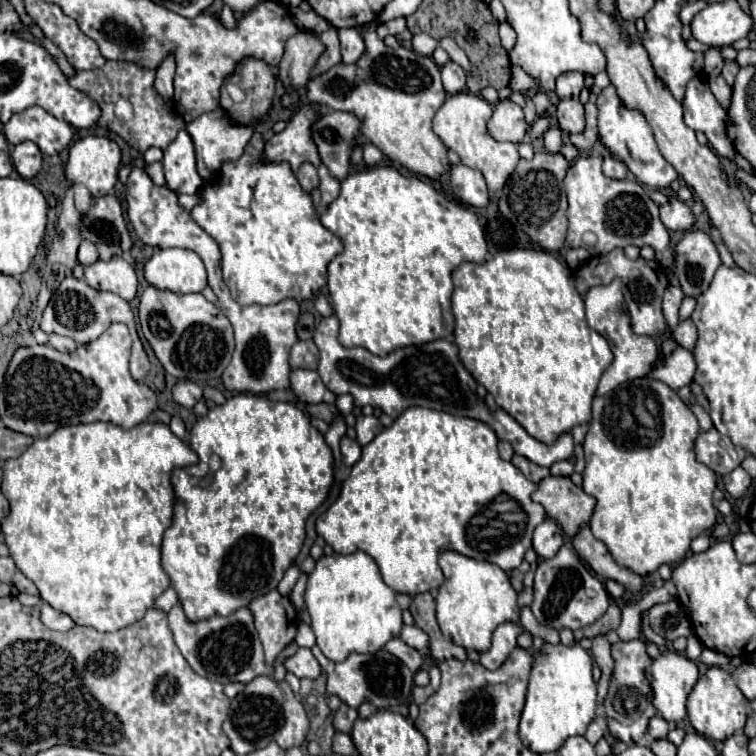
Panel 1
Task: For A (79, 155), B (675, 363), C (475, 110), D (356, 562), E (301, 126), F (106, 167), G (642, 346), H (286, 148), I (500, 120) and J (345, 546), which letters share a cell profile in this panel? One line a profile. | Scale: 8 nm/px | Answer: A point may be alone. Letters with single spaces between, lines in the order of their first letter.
A F
B
C
D
E H
G
I
J

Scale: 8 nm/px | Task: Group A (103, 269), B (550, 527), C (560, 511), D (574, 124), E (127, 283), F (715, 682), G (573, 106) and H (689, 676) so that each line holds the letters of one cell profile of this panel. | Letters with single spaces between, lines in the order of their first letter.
A E
B
C
D G
F
H

